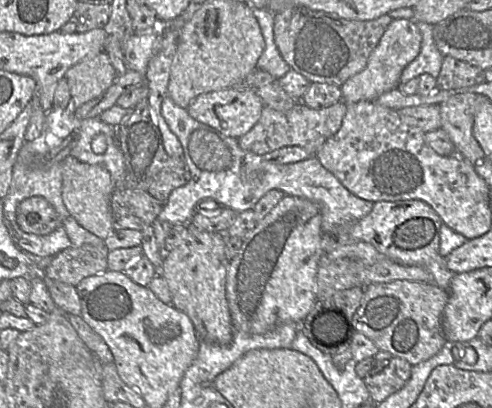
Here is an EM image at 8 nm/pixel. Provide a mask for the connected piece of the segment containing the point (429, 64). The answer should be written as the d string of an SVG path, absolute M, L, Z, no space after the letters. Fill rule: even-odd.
M416 22L422 34L422 45L418 56L409 63L401 74L401 83L415 79L422 74L437 77L444 55L437 48L434 41L434 26L425 22Z

